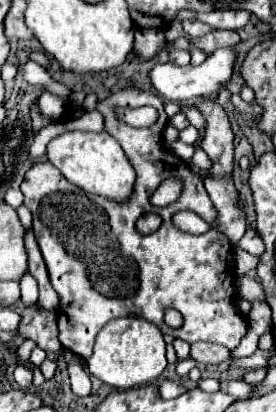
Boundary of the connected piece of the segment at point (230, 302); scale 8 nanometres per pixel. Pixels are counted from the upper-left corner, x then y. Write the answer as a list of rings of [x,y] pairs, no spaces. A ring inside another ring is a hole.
[[[126,85],[124,89],[98,101],[96,109],[104,117],[104,131],[118,139],[136,171],[134,195],[130,195],[130,201],[126,201],[126,205],[118,205],[118,201],[88,195],[68,183],[50,161],[36,161],[20,185],[24,205],[34,217],[34,235],[46,261],[50,281],[62,299],[62,305],[56,311],[60,331],[58,339],[62,347],[86,361],[92,355],[98,331],[110,319],[130,315],[132,309],[140,317],[158,325],[164,335],[180,337],[186,343],[218,343],[234,351],[248,333],[248,321],[238,309],[238,293],[234,287],[234,251],[228,237],[216,229],[218,211],[204,189],[202,177],[164,147],[162,133],[168,125],[164,101],[152,91]],[[114,105],[130,109],[152,105],[160,117],[148,129],[134,129],[114,117]],[[168,177],[180,177],[184,181],[184,191],[178,199],[182,203],[154,207],[150,197]],[[180,209],[198,213],[210,225],[210,231],[190,235],[176,229],[172,225],[172,215]],[[148,211],[158,213],[162,217],[162,225],[156,233],[140,235],[136,233],[134,223]],[[166,307],[174,307],[182,313],[184,325],[180,329],[170,329],[164,323],[162,317]]]

